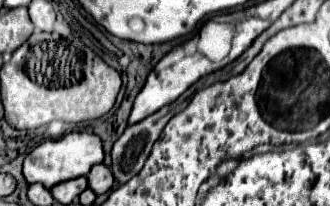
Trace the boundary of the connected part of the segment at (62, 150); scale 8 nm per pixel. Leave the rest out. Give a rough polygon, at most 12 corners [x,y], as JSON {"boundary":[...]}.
{"boundary":[[96,134],[46,140],[24,160],[28,184],[52,188],[104,158]]}

